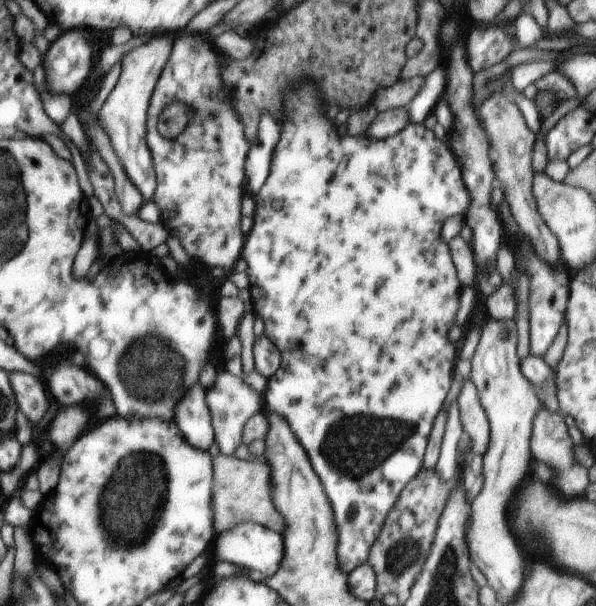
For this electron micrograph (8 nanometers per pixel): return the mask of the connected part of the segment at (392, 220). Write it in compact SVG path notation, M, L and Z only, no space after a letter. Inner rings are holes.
M296 82L294 86L288 86L288 98L284 106L286 122L282 127L282 140L274 154L272 174L256 198L258 216L254 232L248 238L244 258L250 262L248 272L252 278L256 314L266 322L268 338L278 344L278 348L282 348L284 355L282 368L269 380L265 392L267 407L292 422L292 431L300 446L306 450L312 469L320 474L320 478L324 478L323 490L328 490L327 498L332 498L332 506L336 506L336 526L340 526L340 570L350 575L367 563L370 546L380 536L388 512L394 507L404 486L422 471L428 434L452 384L450 370L454 352L448 332L460 306L460 280L449 244L440 240L440 230L448 218L468 212L473 205L473 196L468 188L464 188L466 182L462 180L460 164L448 150L446 142L440 142L423 123L409 123L401 132L386 140L370 140L364 135L339 136L338 128L332 122L333 112L329 111L323 92L312 82Z

